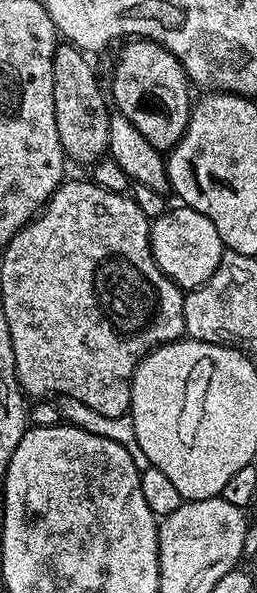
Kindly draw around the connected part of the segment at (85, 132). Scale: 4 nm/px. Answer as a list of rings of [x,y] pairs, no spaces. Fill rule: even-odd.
[[[70,43],[56,44],[53,55],[53,111],[57,115],[57,135],[68,158],[90,166],[107,153],[109,143],[109,101],[99,90],[95,69],[86,61],[84,50]]]

